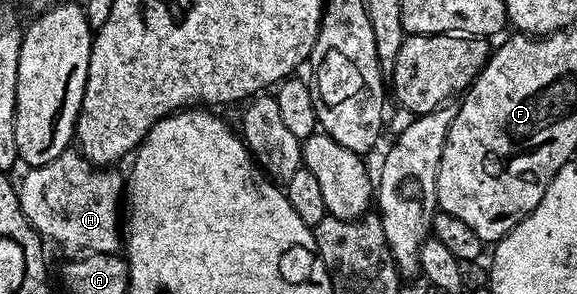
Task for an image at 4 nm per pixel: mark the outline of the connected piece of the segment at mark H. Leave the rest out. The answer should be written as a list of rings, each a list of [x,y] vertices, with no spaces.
[[[69,148],[59,154],[50,164],[33,166],[18,182],[20,207],[33,230],[45,239],[53,238],[64,246],[76,250],[72,252],[91,252],[93,254],[111,254],[122,246],[122,226],[116,222],[116,213],[122,210],[122,195],[126,190],[126,178],[116,168],[97,168],[75,149]]]

